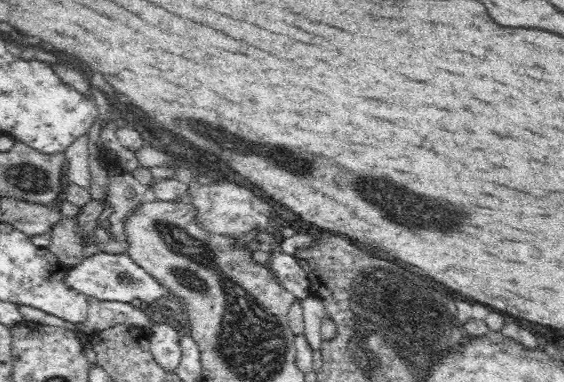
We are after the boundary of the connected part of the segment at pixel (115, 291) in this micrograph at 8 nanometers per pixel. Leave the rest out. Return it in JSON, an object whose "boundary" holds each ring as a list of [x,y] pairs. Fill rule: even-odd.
{"boundary":[[[100,251],[94,254],[93,257],[84,259],[77,267],[68,269],[64,282],[70,288],[87,295],[87,297],[102,301],[129,303],[130,305],[134,301],[150,304],[174,297],[172,290],[159,285],[156,277],[152,277],[144,269],[140,268],[128,254],[108,254]]]}

